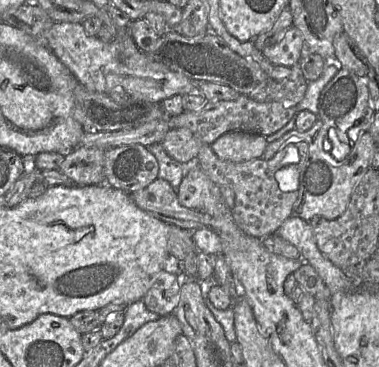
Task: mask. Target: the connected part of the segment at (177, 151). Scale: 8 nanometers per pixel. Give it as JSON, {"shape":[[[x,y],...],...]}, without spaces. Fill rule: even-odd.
{"shape":[[[187,128],[170,129],[161,144],[166,153],[180,163],[196,158],[203,145]]]}

